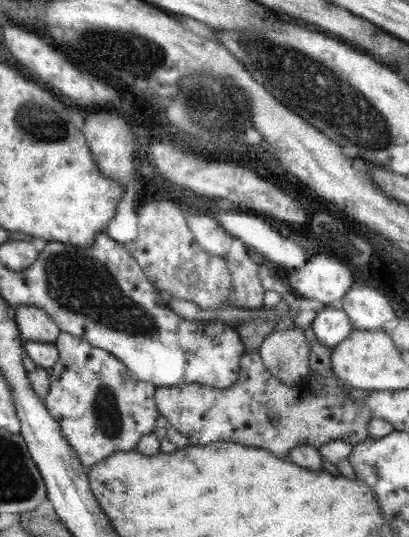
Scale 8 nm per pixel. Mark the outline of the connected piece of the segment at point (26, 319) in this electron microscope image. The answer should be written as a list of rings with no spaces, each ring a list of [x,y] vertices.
[[[20,306],[16,310],[16,321],[24,341],[55,344],[60,328],[44,311],[35,306]]]

